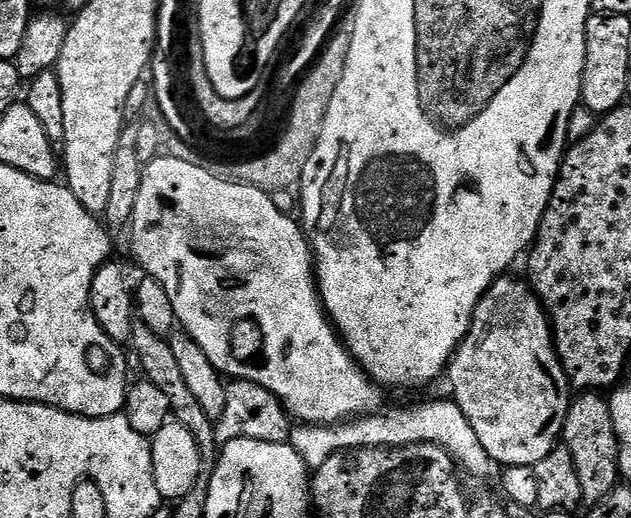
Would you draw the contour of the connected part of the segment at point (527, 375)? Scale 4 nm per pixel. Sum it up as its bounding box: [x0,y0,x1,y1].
[445,275,573,467]

